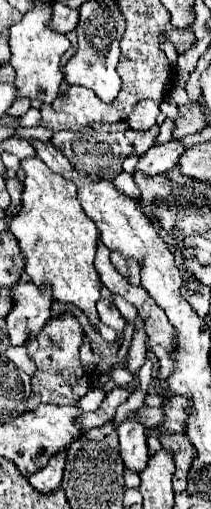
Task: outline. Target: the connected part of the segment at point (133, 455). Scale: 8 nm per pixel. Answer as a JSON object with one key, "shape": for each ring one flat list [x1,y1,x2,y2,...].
{"shape":[[132,413,120,427,120,455,124,459,124,465,136,473,140,473,146,467,148,461,148,445,146,445,146,433,148,427,144,427,138,421,138,415]]}

